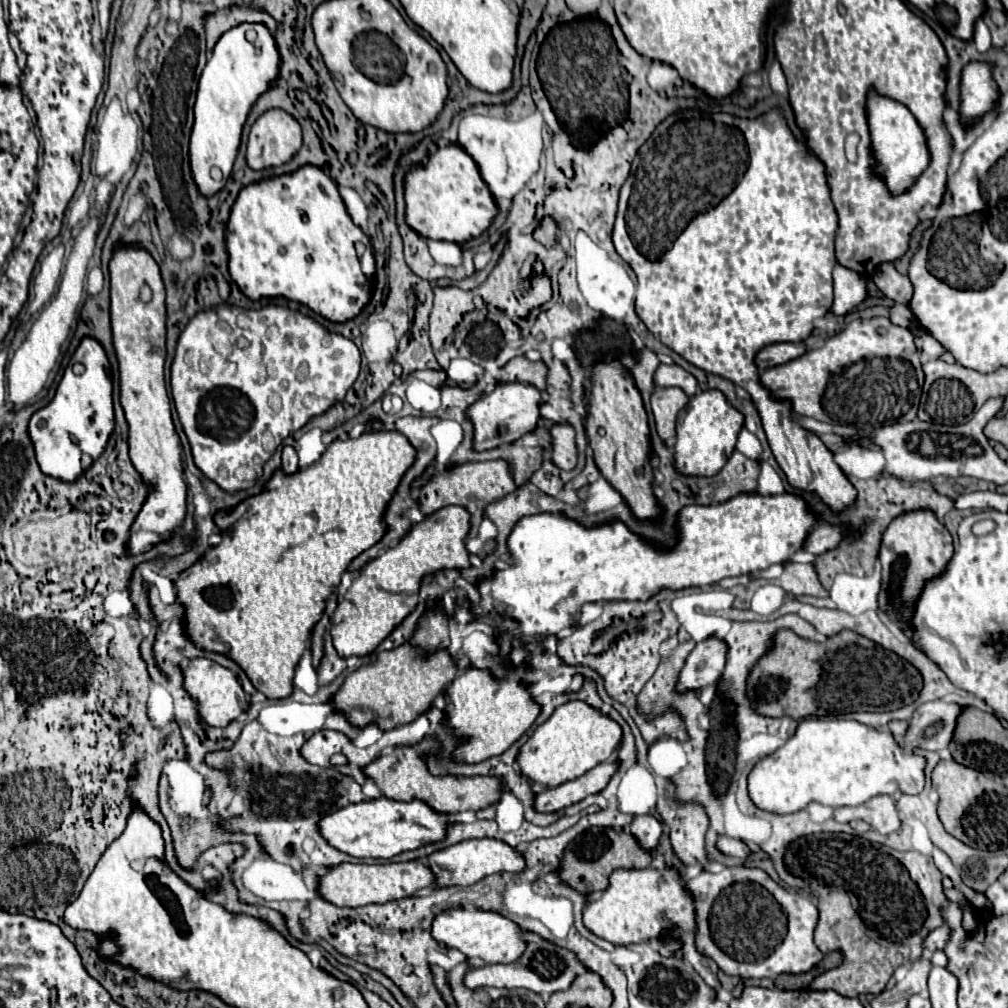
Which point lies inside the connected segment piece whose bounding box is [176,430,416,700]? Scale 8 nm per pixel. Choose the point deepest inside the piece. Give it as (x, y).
(256, 597)

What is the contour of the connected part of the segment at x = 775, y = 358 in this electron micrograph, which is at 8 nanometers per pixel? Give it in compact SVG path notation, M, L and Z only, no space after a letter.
M792 342L772 344L772 346L766 346L762 352L758 352L756 362L758 362L760 372L766 372L768 368L786 364L786 362L790 362L790 360L802 356L804 352L806 352L806 348L800 346L800 344L792 344Z

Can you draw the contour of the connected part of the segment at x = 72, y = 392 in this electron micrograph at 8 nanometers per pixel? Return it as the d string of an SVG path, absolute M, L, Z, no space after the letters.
M84 338L72 358L74 362L84 364L84 372L76 376L72 368L66 368L54 400L48 406L40 408L28 424L28 434L34 444L34 454L40 470L46 476L58 478L62 482L76 482L76 478L82 474L82 454L100 458L114 430L110 362L104 348L94 338Z

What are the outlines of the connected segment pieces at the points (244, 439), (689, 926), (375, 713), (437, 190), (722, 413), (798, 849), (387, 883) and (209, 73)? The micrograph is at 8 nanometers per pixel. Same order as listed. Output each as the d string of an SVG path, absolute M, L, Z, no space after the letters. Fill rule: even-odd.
M220 304L214 310L208 312L198 312L186 326L186 330L182 332L178 346L176 346L176 356L172 362L172 378L170 378L170 388L172 388L172 398L176 404L176 412L178 418L182 422L182 428L188 436L190 448L192 448L192 456L194 456L194 464L200 468L200 472L216 482L224 492L238 492L238 490L246 490L252 488L260 478L262 478L262 466L272 458L272 454L276 452L276 448L280 446L280 442L288 436L292 436L296 430L300 430L308 420L312 420L314 416L322 416L328 408L332 408L336 402L342 402L346 392L352 388L352 384L356 382L360 372L360 350L356 348L356 344L344 336L332 334L326 328L322 328L318 322L314 322L308 316L302 316L300 312L294 312L290 308L280 308L280 306L266 306L262 310L242 310L236 306L228 306L228 304Z
M620 868L614 870L610 876L610 886L604 890L604 896L596 902L590 902L584 910L584 926L594 932L596 936L616 944L616 946L630 946L648 940L658 940L666 934L666 940L680 940L682 946L678 956L690 962L698 974L718 992L720 984L716 980L718 964L700 954L696 948L696 902L694 896L686 890L686 882L682 874L670 868Z
M404 642L394 650L380 652L376 664L352 672L334 696L334 704L354 726L362 728L366 724L378 724L382 730L390 730L428 712L436 696L444 694L458 672L460 666L448 648L426 652L420 646Z
M460 146L438 148L424 166L414 166L406 176L406 222L420 234L436 240L464 244L492 226L500 208L484 182L476 162Z
M706 390L698 392L686 406L684 414L678 418L676 426L676 470L682 474L696 474L696 476L714 476L734 452L734 444L738 432L744 426L742 414L728 402L728 398L720 390Z
M812 834L798 838L790 846L786 852L786 864L792 874L806 878L818 892L820 920L814 934L818 948L824 952L844 952L844 962L838 968L812 980L810 988L814 990L836 990L842 996L858 996L858 990L866 990L866 994L880 994L894 968L906 960L918 960L930 930L944 924L942 910L950 900L942 888L942 872L936 868L930 856L920 852L898 852L852 834Z
M424 860L398 864L340 864L336 868L330 868L330 872L320 878L320 894L324 900L336 906L358 908L366 904L384 904L390 900L414 896L422 888L434 888L434 882L436 876Z
M244 22L230 28L216 42L210 60L200 76L198 96L194 104L194 128L190 134L190 166L194 182L202 194L216 194L228 180L240 146L242 126L254 102L272 88L280 74L282 58L276 38L262 22ZM212 168L220 168L222 178L212 178Z

